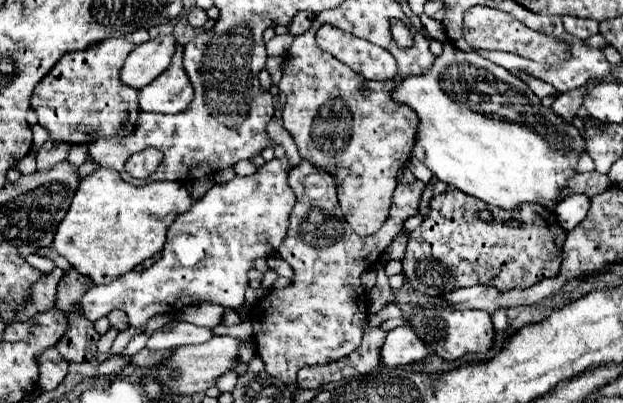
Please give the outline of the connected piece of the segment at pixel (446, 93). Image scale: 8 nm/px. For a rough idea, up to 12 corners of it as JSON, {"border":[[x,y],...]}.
{"border":[[445,45],[393,99],[413,155],[501,209],[555,209],[585,139]]}

